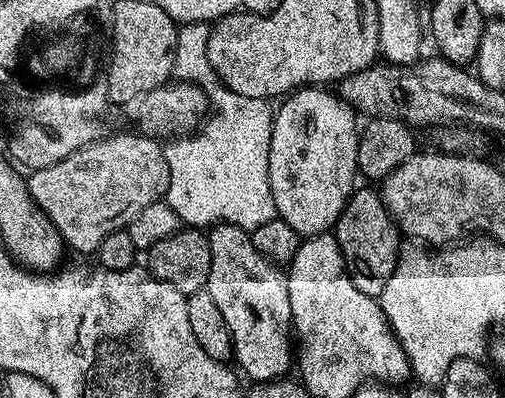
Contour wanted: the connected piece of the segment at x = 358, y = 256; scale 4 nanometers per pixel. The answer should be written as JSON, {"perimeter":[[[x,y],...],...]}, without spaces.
{"perimeter":[[[353,189],[346,208],[336,221],[334,233],[344,257],[345,271],[354,288],[358,288],[358,292],[366,292],[366,296],[379,299],[386,288],[386,280],[390,280],[396,267],[402,235],[400,227],[386,208],[381,191],[360,189]]]}

